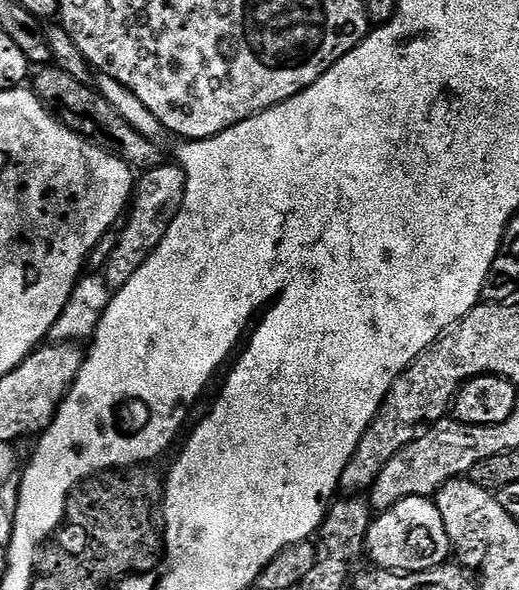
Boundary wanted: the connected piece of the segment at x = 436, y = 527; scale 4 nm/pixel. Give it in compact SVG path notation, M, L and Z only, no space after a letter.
M414 496L397 502L385 512L380 512L368 526L366 555L377 568L388 568L394 572L420 572L448 563L452 555L449 534L445 534L445 522L441 522L441 510L437 510L434 499Z

